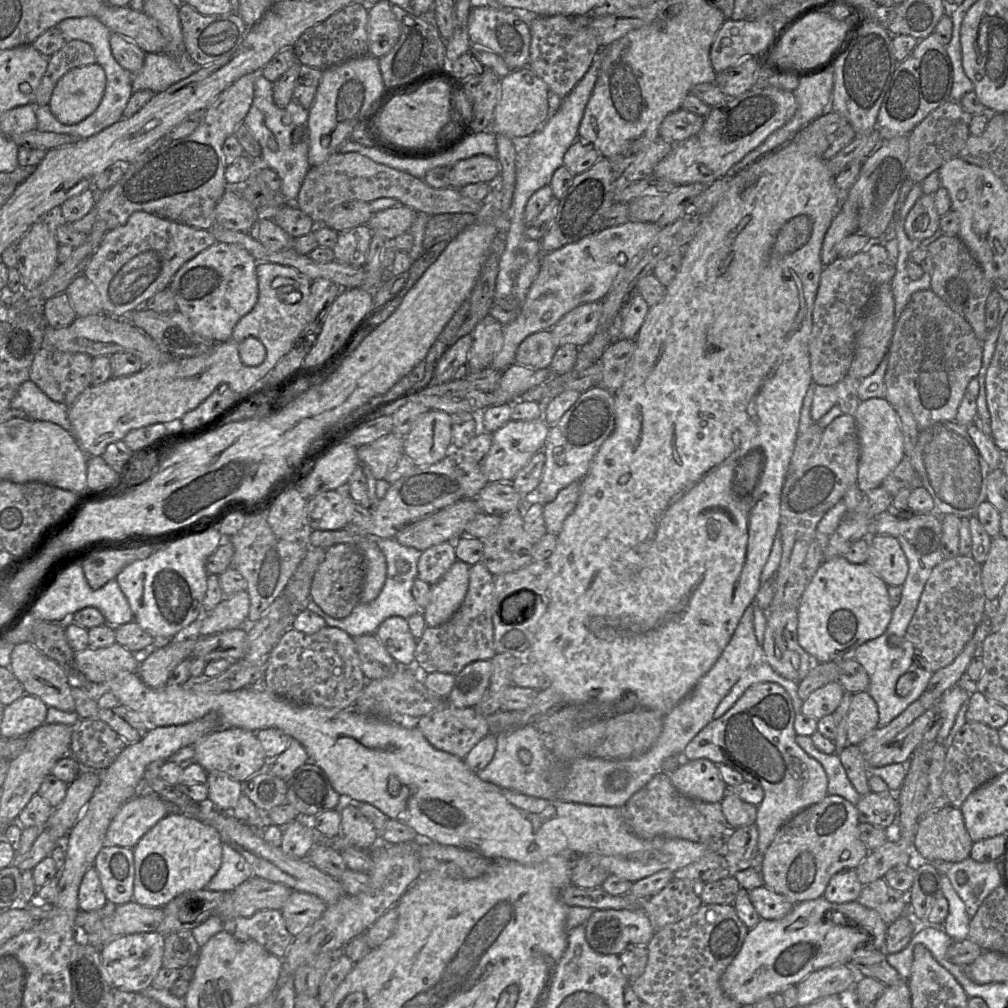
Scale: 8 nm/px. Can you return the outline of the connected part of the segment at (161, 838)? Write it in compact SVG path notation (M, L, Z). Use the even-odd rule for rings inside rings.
M173 811L158 821L133 848L133 900L147 907L163 908L181 893L205 889L222 862L223 842L216 829L193 817Z

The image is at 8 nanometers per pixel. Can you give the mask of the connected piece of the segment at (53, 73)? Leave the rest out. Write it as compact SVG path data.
M71 40L48 58L47 69L41 78L35 94L35 106L49 104L52 92L58 81L70 70L96 63L93 48L82 40Z

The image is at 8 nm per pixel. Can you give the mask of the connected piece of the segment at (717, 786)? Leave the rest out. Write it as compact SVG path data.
M707 759L684 761L667 775L680 794L692 799L720 803L727 794L717 765Z

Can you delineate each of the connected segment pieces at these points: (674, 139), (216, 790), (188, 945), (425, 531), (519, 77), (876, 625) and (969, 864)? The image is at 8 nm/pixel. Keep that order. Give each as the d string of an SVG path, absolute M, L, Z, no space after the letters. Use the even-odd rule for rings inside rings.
M680 108L664 118L659 135L670 143L677 143L697 134L703 124L702 116Z
M221 771L208 772L207 781L208 803L220 811L231 812L243 794L241 783Z
M182 930L165 936L163 968L181 968L194 954L197 954L200 946L197 944L190 930Z
M462 498L402 527L394 539L404 546L423 552L444 542L454 542L464 534L467 523L480 512L482 511L474 498Z
M529 67L511 71L500 80L499 99L494 108L490 130L509 138L527 137L539 130L548 119L549 96L547 84Z
M844 556L823 561L797 607L798 643L815 663L851 658L857 647L884 633L892 610L888 585L867 564L851 563Z
M968 857L961 862L923 860L932 864L939 874L945 874L954 890L965 904L965 909L972 918L983 901L1000 885L1001 876L995 861L980 863ZM963 871L967 875L965 884L959 884L957 873Z

